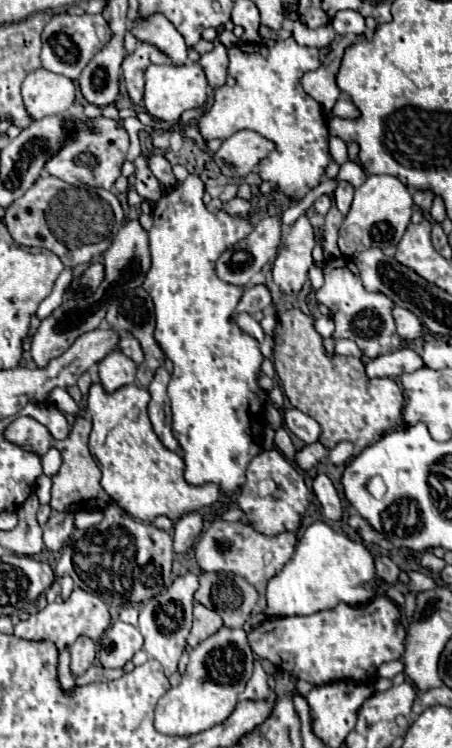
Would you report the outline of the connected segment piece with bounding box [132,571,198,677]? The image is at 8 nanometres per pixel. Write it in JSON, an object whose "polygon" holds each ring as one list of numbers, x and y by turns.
{"polygon":[[186,573,184,577,178,577,172,587,166,589,166,593,150,599,148,603,139,604,139,630,144,637,144,645,142,649,134,655,134,665,142,665,148,659,156,659,160,661,160,665,164,667,164,675,170,677,172,673,176,673,178,667,178,659,182,655,182,651,186,649,186,637,190,633,192,627,192,607,194,607,194,591,198,587,198,579,196,573]]}

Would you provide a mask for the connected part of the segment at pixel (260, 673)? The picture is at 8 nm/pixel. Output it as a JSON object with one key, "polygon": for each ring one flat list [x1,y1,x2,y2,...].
{"polygon":[[256,661,256,667,254,667,254,675,252,679,248,681,246,685,246,691,238,697,240,701,246,701,246,699,252,699,252,701,262,701,262,699,268,699,270,697,270,687,268,687,268,675,264,673,262,665]]}

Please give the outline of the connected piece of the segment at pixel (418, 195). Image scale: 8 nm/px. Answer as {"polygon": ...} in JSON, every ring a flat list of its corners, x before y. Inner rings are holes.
{"polygon":[[420,189,420,191,414,191,414,203,420,207,422,213,428,213,430,207,432,207,432,199,434,199,434,193,430,189]]}

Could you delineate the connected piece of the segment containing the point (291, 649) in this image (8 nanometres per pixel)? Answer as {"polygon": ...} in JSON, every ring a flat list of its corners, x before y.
{"polygon":[[376,597,368,605,352,607,338,603,334,609,324,609,306,617,272,617,260,627,248,633,252,651,260,659,272,661,278,669,290,671,296,679,304,679,312,685,326,685,340,679,352,681,374,681,378,665,394,661,400,657,400,647,404,647,404,627,400,623,400,611,388,597]]}

